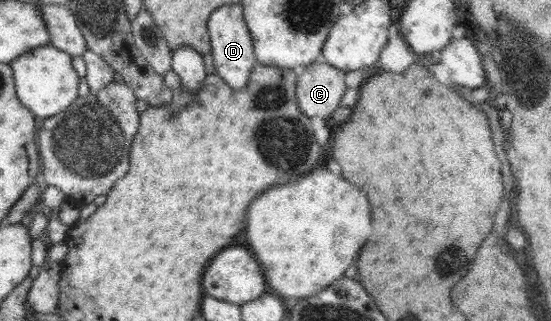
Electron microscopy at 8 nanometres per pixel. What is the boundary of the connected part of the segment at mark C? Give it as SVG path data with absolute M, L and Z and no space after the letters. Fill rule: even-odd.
M322 60L306 66L295 91L300 110L309 118L332 115L341 106L348 74Z

